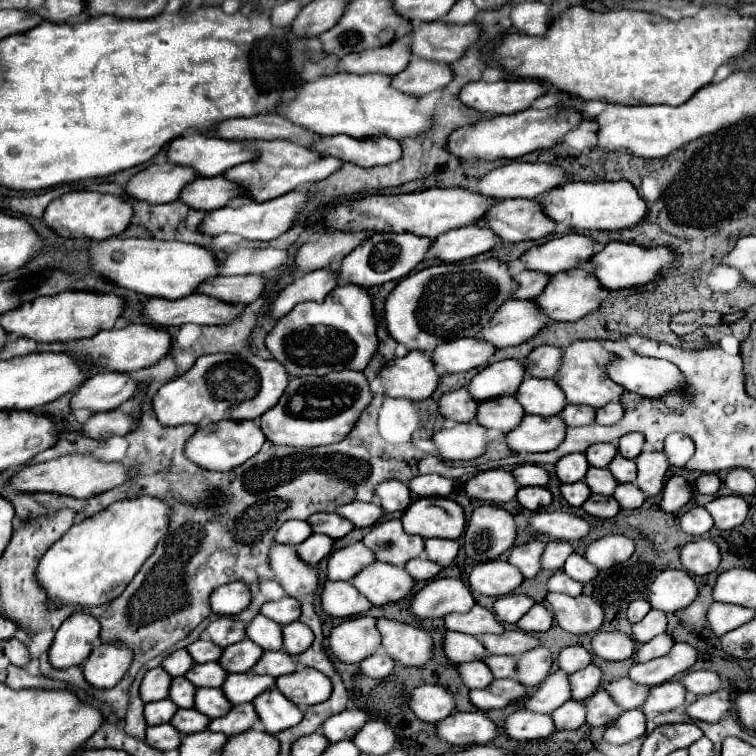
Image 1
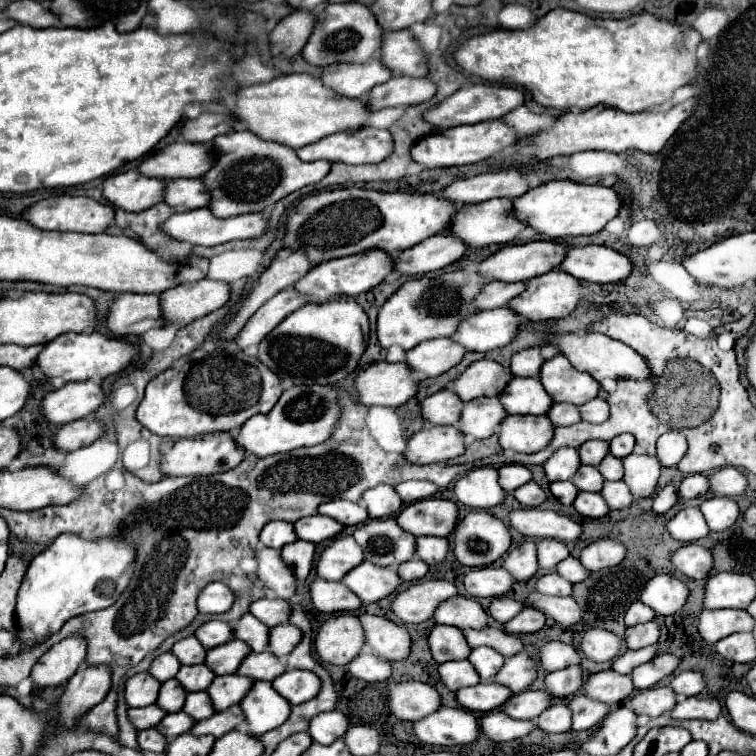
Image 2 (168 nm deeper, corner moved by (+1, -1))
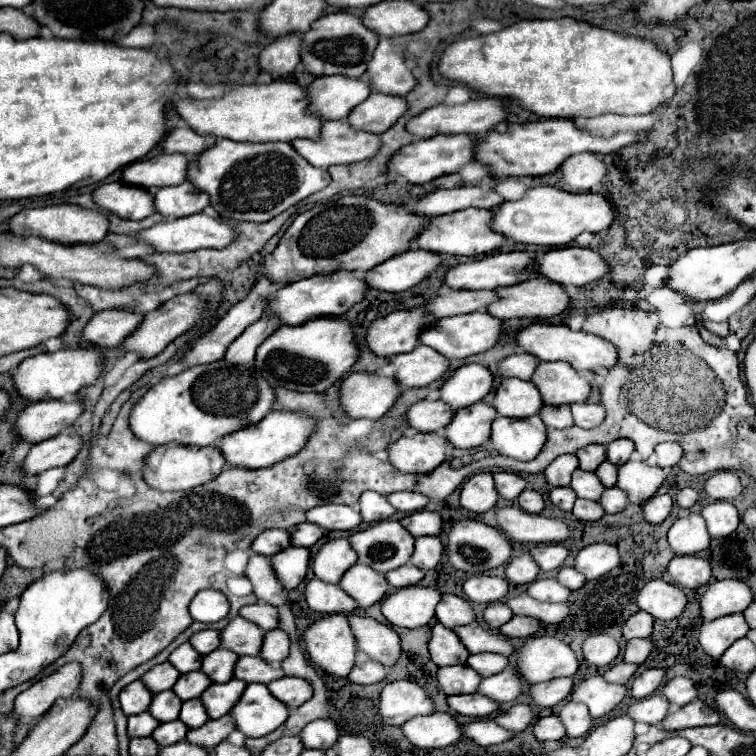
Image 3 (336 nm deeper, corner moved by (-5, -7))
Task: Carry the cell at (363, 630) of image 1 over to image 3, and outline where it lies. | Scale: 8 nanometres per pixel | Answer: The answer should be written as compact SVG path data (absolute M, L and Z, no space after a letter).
M344 614L326 616L314 622L304 632L304 642L310 658L318 668L328 674L348 676L354 666L358 646Z

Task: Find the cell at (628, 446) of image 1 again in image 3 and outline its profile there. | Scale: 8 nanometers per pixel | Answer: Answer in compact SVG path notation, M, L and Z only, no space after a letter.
M620 438L620 440L614 440L612 444L608 444L606 448L606 458L616 464L616 466L622 466L630 460L634 452L634 442L628 440L628 438Z

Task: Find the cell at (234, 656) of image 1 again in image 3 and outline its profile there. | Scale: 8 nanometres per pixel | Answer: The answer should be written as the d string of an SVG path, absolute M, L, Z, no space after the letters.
M218 648L202 658L202 672L210 676L214 682L228 682L234 678L234 666L238 662L238 654L226 648Z

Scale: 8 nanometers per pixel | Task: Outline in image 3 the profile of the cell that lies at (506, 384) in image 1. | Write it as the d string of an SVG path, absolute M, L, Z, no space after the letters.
M466 364L456 368L444 382L444 386L440 388L440 400L450 404L454 410L460 410L480 402L492 390L492 384L494 376L486 366Z

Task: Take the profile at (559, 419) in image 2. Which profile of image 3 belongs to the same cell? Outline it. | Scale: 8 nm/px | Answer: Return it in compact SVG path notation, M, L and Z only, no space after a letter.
M544 406L538 416L544 420L546 428L550 428L550 430L554 430L554 428L564 430L564 428L574 426L572 412L568 406Z

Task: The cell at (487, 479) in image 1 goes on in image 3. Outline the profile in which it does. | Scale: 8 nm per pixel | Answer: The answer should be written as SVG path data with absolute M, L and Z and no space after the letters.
M488 472L474 474L462 486L460 506L470 510L470 512L476 512L476 514L488 512L496 506L496 502L498 502L498 492L496 492L496 486L494 486L494 478Z

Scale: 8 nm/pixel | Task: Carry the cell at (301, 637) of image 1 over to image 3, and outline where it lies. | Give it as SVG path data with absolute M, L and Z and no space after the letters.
M276 628L264 634L264 646L260 652L264 660L268 660L270 664L280 664L288 658L288 654L290 654L290 638L284 630Z

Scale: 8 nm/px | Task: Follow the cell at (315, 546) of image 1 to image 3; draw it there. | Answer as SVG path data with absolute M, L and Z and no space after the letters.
M288 546L286 552L278 552L272 556L272 568L286 590L292 590L300 582L304 582L308 562L310 562L310 550L298 546Z

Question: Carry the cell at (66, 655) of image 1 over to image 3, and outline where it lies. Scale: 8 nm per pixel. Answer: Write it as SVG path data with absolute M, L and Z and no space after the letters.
M66 662L52 674L34 682L28 690L18 694L14 700L14 716L20 718L36 718L48 712L48 708L58 698L72 696L82 680L82 666L78 662Z

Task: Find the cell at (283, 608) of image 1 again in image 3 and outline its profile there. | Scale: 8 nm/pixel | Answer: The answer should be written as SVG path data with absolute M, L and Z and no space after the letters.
M252 604L252 606L244 606L240 610L240 616L258 624L264 632L272 630L272 628L278 628L278 622L280 622L280 614L278 614L278 608L276 606L270 606L270 604Z

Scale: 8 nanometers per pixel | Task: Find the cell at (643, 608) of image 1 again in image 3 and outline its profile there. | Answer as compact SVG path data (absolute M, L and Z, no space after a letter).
M636 612L634 616L628 618L628 622L624 624L624 638L630 640L630 638L646 638L652 634L652 624L654 624L654 618L648 614L648 612Z

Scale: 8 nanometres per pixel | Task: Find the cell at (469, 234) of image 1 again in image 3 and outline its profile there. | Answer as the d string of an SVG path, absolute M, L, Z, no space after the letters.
M430 250L402 252L364 274L366 284L384 292L404 292L428 278L442 264L442 256Z

